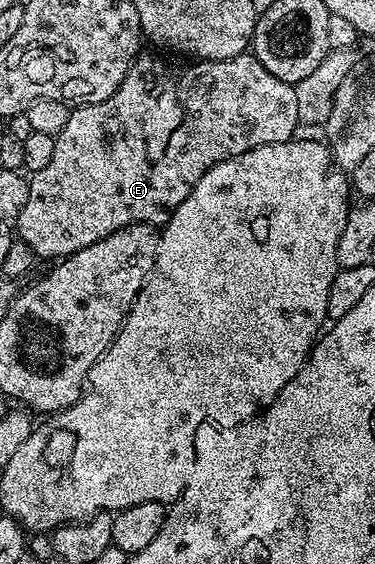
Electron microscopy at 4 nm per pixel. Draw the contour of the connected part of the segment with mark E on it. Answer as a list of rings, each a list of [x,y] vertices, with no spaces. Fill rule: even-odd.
[[[243,54],[224,58],[223,60],[198,60],[186,62],[190,64],[173,64],[170,60],[161,60],[158,56],[139,55],[134,65],[128,70],[124,82],[104,102],[95,104],[82,104],[71,111],[68,118],[68,126],[60,130],[55,139],[56,151],[52,154],[52,162],[44,166],[44,170],[33,173],[29,177],[30,189],[28,190],[28,203],[18,215],[16,221],[17,235],[39,257],[54,256],[53,258],[65,258],[73,252],[84,250],[84,246],[92,246],[92,242],[100,242],[108,238],[116,230],[126,228],[129,224],[152,224],[164,226],[170,220],[170,215],[192,194],[196,182],[212,170],[220,162],[224,162],[229,156],[239,156],[253,148],[268,146],[276,142],[288,142],[295,139],[297,128],[300,128],[298,114],[297,90],[295,85],[282,82],[276,78],[253,54]]]

